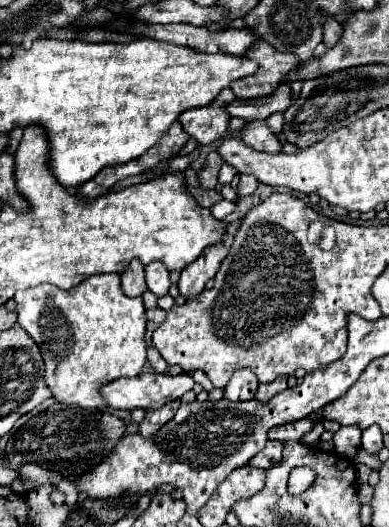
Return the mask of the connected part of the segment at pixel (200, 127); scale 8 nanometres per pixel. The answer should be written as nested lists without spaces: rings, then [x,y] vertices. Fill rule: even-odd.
[[[223,88],[215,102],[201,110],[187,110],[181,114],[179,122],[183,130],[195,138],[199,144],[211,144],[227,134],[229,126],[229,114],[225,112],[225,106],[235,100],[235,94],[231,88]]]

